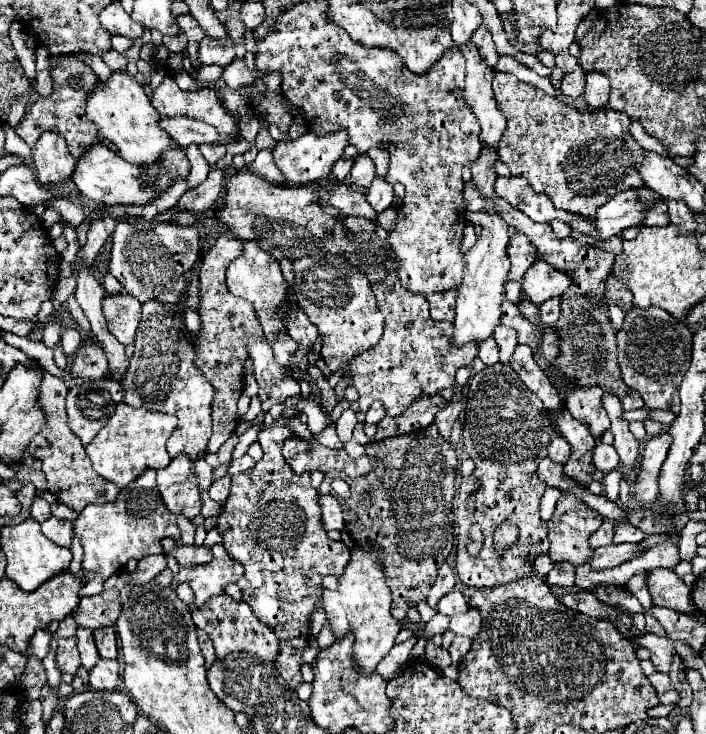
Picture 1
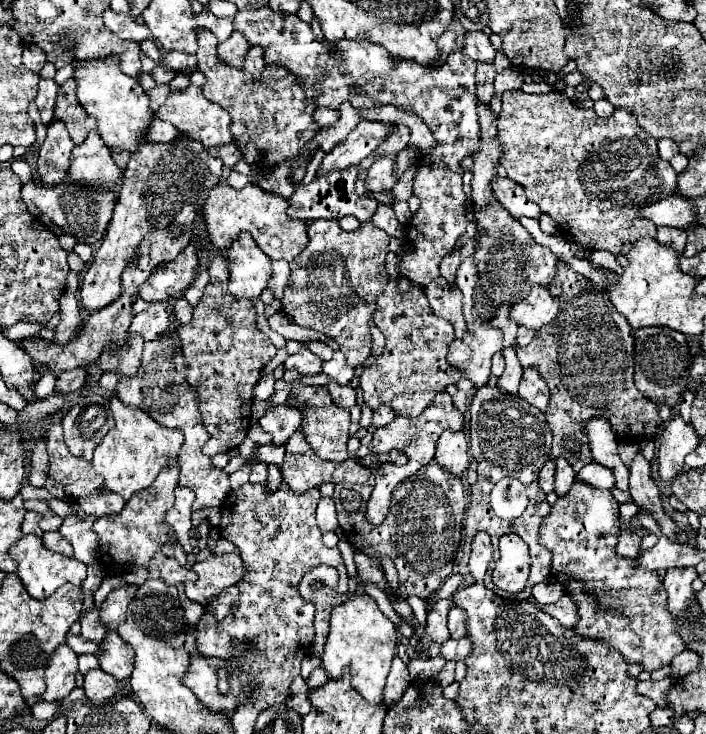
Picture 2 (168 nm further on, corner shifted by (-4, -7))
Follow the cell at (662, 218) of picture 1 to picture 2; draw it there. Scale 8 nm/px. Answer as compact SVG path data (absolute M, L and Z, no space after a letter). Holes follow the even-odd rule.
M663 226L663 228L657 228L657 240L659 240L663 246L673 248L673 250L681 256L681 254L683 254L683 248L685 248L685 244L687 244L687 232L685 232L685 230L677 230L677 228Z

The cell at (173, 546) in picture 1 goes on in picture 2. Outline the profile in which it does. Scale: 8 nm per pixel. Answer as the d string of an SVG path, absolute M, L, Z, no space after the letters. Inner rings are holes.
M157 552L151 558L149 578L161 578L161 580L165 580L165 584L171 584L171 586L189 582L189 580L197 580L193 570L179 566L175 558L167 558L167 556L163 556L163 552Z

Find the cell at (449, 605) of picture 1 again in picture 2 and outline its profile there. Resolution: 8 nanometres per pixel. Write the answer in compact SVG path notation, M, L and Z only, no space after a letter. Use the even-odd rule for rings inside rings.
M453 606L449 610L449 632L451 632L453 638L463 638L465 636L465 614L457 606Z

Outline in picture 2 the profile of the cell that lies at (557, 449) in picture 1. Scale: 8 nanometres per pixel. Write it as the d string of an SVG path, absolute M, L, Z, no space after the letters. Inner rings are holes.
M557 458L555 464L557 464L557 470L555 470L555 490L553 492L557 496L565 496L575 480L575 472L565 458Z

